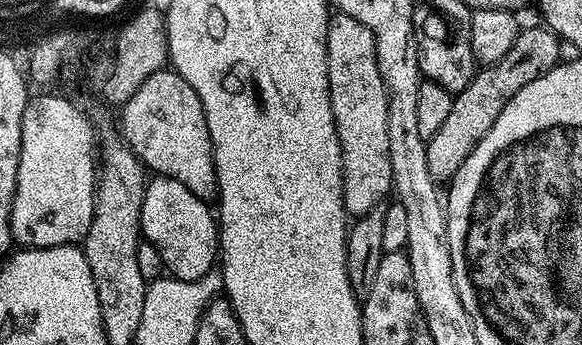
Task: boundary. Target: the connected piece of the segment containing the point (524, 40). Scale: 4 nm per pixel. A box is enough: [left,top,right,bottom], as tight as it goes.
[426,27,562,182]

